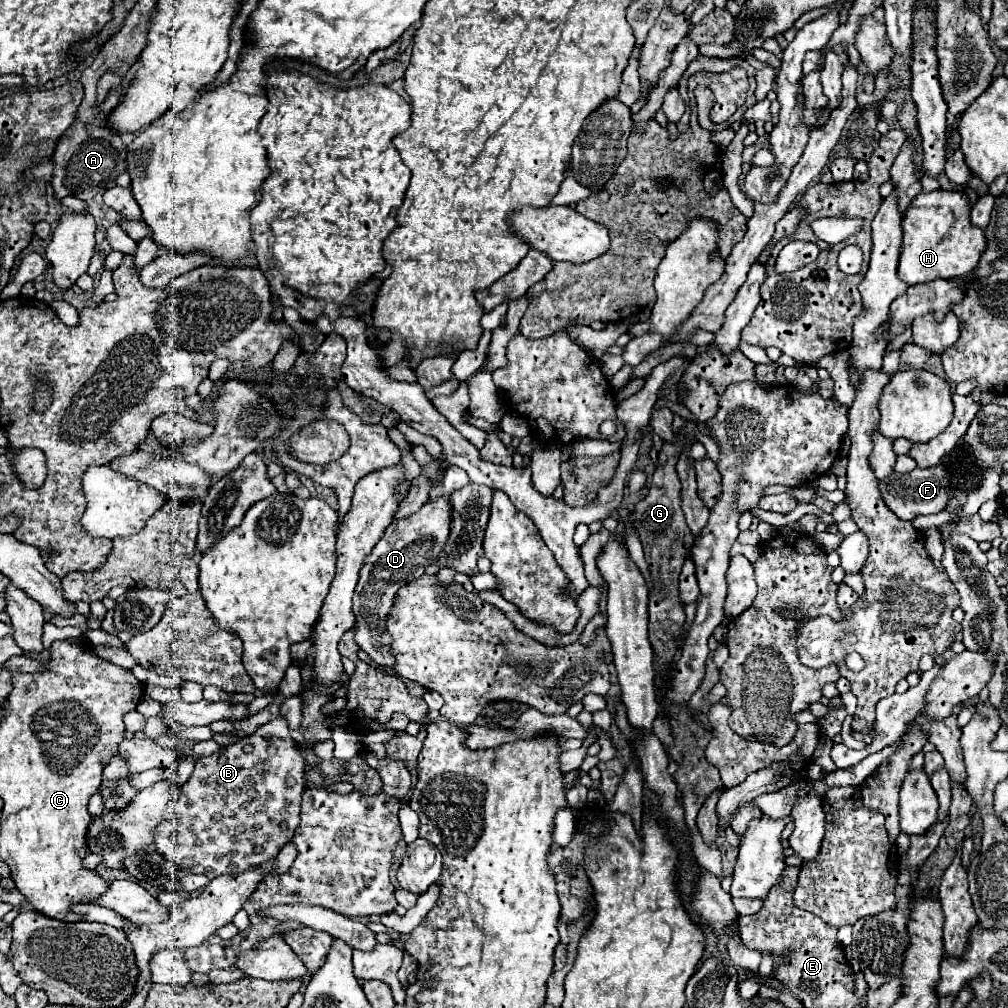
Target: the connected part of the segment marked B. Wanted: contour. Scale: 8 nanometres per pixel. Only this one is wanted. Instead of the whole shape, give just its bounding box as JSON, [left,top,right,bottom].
[154,717,306,879]

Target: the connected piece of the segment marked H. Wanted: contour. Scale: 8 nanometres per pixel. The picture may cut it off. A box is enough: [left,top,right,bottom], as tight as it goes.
[898,189,986,285]

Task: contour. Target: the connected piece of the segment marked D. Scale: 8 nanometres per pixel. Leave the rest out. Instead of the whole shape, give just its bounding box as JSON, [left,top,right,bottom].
[354,497,450,669]

